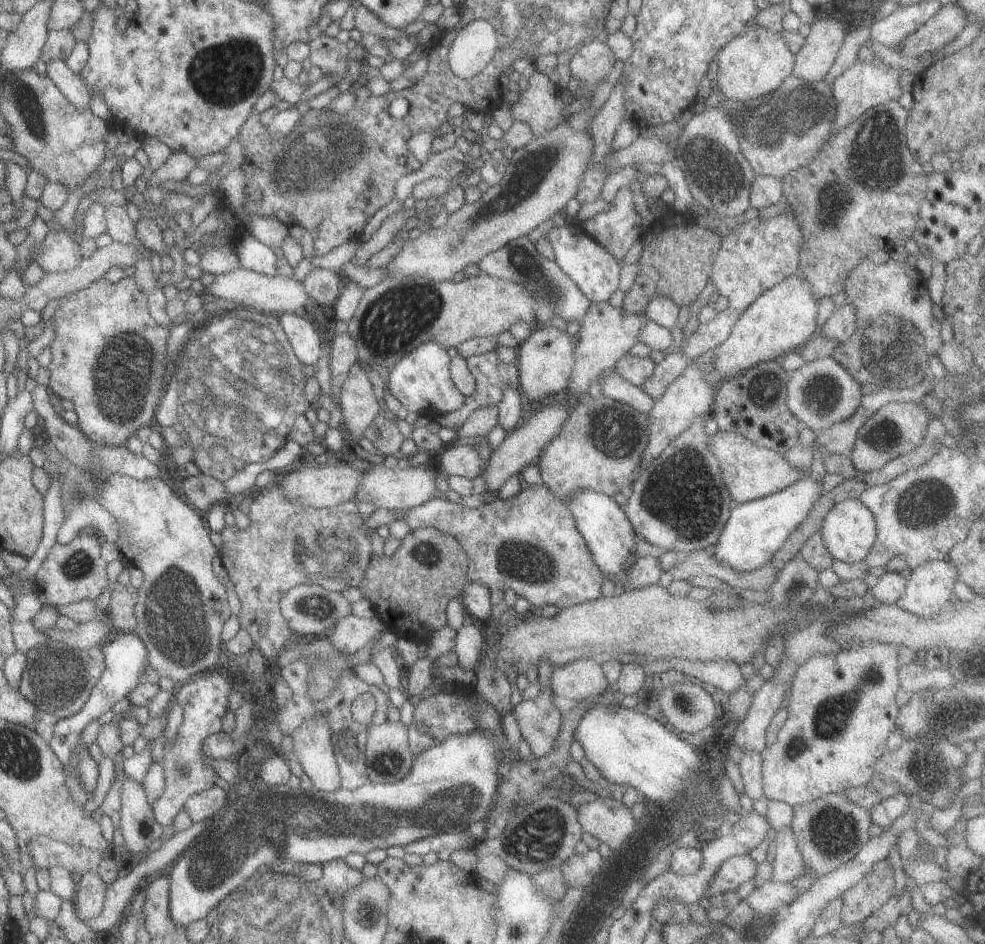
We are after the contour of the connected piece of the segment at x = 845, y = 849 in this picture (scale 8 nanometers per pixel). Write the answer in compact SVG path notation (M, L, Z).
M831 793L812 800L811 803L796 805L789 830L796 842L796 850L804 862L804 873L791 879L797 896L803 894L820 876L827 875L837 866L851 860L862 844L869 838L866 829L869 828L868 811L846 800L842 793Z

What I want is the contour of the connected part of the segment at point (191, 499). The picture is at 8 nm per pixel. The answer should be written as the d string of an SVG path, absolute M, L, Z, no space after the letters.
M198 473L181 481L181 498L195 511L203 515L211 504L229 504L230 498L223 484L215 478Z

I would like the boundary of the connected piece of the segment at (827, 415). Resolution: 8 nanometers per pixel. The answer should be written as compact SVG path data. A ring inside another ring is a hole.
M819 357L804 363L790 372L786 379L785 404L789 412L816 436L820 430L848 419L855 412L860 397L860 385L840 364L829 357Z

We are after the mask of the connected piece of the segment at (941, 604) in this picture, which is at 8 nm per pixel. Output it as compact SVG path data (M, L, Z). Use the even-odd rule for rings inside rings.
M930 560L910 572L904 591L894 602L901 610L929 618L945 609L953 594L956 570L947 560Z

